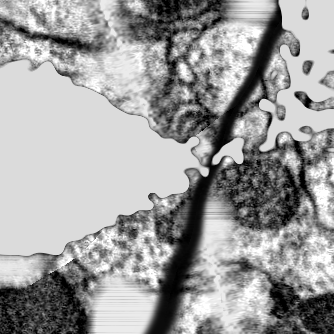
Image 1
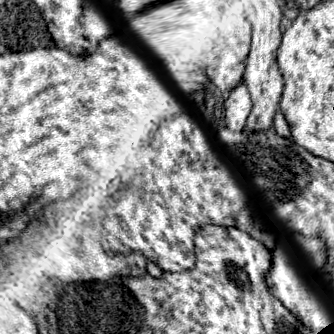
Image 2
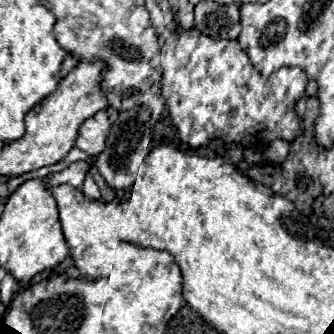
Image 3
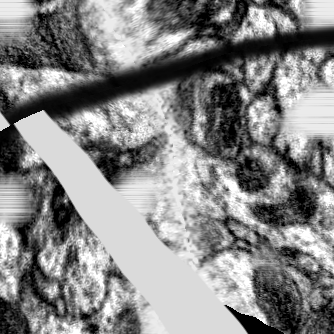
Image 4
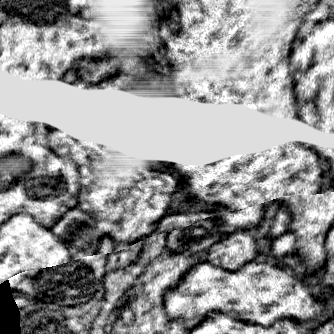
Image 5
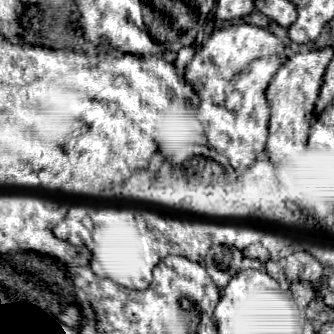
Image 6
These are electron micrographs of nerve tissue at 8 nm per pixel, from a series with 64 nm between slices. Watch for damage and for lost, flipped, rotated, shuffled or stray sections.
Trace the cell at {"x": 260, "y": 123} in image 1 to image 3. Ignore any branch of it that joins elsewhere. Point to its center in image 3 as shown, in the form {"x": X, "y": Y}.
{"x": 93, "y": 131}

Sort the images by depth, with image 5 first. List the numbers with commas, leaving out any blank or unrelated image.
5, 3, 4, 2, 6, 1

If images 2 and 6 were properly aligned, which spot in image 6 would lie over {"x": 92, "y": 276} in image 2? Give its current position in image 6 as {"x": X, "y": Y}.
{"x": 29, "y": 246}

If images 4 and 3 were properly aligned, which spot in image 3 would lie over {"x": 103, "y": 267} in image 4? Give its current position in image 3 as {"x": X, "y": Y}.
{"x": 264, "y": 85}

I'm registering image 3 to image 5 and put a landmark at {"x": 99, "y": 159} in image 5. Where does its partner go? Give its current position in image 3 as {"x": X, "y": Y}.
{"x": 252, "y": 97}

